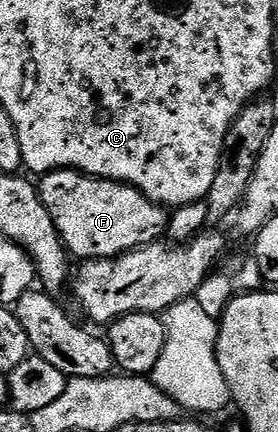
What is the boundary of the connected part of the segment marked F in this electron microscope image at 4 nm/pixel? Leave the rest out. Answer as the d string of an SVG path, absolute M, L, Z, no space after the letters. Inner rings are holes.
M54 170L38 179L37 189L49 216L53 216L63 247L75 260L96 262L102 258L119 258L133 250L156 245L162 239L159 237L169 230L168 211L122 182L92 178L79 170Z

